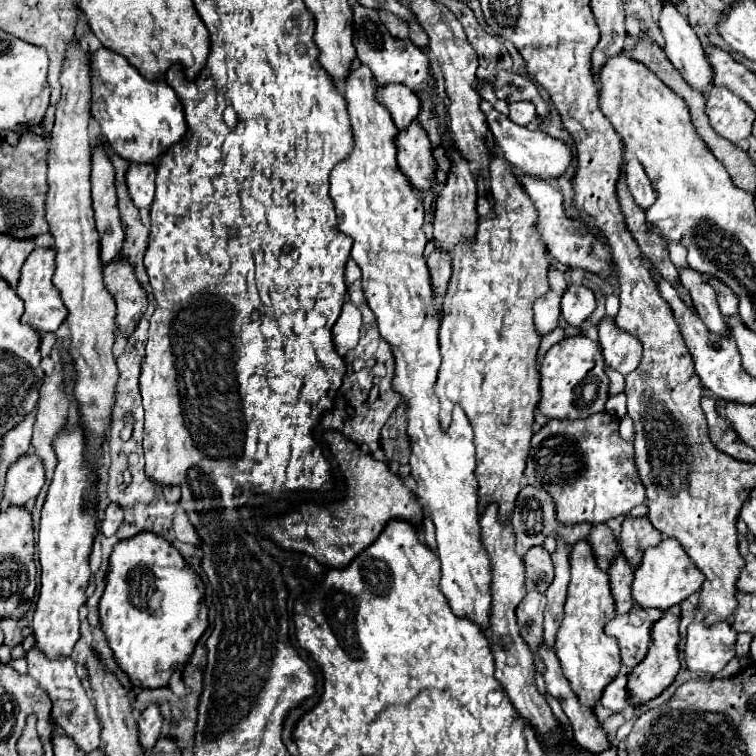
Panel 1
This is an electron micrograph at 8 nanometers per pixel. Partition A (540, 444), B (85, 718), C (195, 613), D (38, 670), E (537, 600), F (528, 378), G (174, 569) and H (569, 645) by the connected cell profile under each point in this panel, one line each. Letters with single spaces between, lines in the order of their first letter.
A
B D
C G
E
F
H

